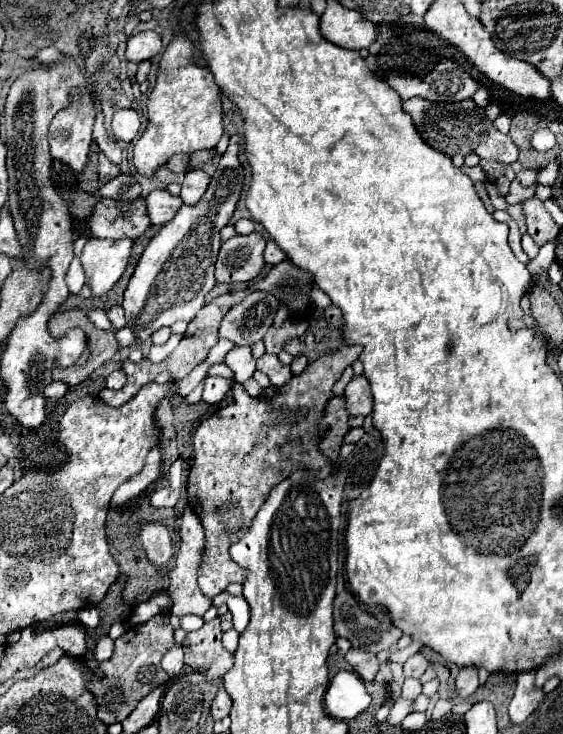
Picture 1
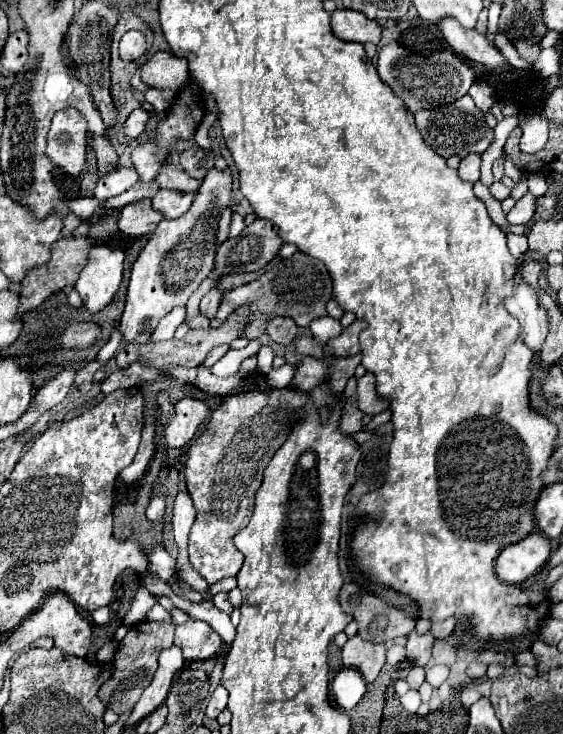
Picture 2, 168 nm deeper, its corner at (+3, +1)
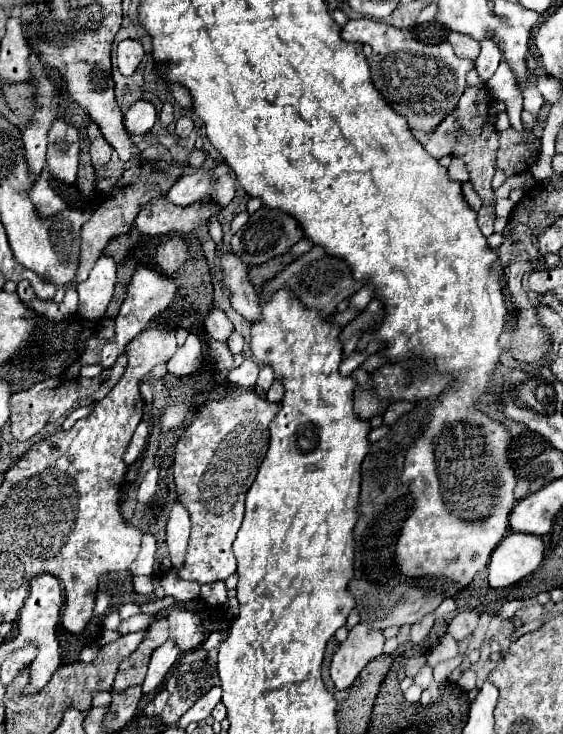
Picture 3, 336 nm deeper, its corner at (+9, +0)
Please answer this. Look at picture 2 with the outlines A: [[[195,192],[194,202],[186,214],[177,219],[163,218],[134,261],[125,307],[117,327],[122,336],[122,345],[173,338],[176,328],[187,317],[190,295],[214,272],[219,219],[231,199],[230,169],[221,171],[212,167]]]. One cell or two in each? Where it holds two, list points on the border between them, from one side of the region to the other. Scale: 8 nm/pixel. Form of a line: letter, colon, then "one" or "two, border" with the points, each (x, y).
A: two, border (186, 307), (176, 305), (168, 312), (155, 325), (150, 337), (151, 340)

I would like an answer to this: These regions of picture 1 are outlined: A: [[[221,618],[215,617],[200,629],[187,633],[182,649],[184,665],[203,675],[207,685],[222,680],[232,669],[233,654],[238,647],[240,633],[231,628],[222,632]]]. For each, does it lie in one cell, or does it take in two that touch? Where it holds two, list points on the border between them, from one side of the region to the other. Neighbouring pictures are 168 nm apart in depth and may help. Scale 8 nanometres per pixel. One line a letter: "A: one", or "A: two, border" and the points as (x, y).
A: two, border (222, 632), (221, 644), (232, 654)

